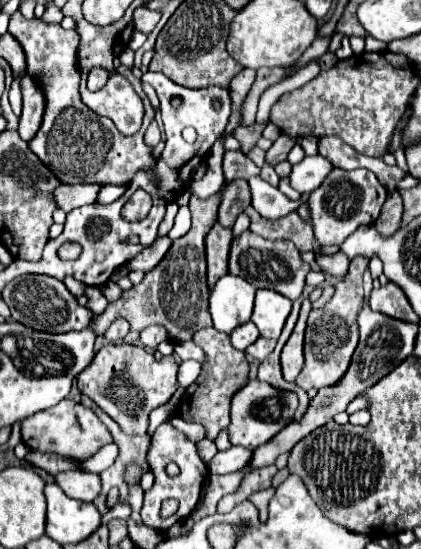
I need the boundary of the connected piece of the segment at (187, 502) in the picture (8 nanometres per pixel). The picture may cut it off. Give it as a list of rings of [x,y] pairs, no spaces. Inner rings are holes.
[[[164,422],[160,424],[152,438],[150,438],[150,446],[148,446],[148,468],[150,472],[154,474],[154,486],[146,492],[144,496],[144,506],[142,506],[142,522],[148,526],[148,528],[154,528],[154,530],[160,530],[160,532],[166,532],[168,528],[172,528],[176,522],[184,520],[190,516],[190,512],[196,508],[198,500],[200,500],[200,494],[202,494],[202,486],[204,486],[204,480],[208,476],[208,468],[206,464],[202,462],[202,458],[198,456],[198,450],[196,450],[196,444],[190,442],[182,432],[178,432],[176,428],[172,428],[170,422]],[[168,462],[176,462],[180,466],[180,476],[178,478],[170,478],[166,476],[164,468]],[[166,498],[176,498],[180,502],[180,510],[170,516],[170,518],[160,518],[160,504],[162,500]]]

